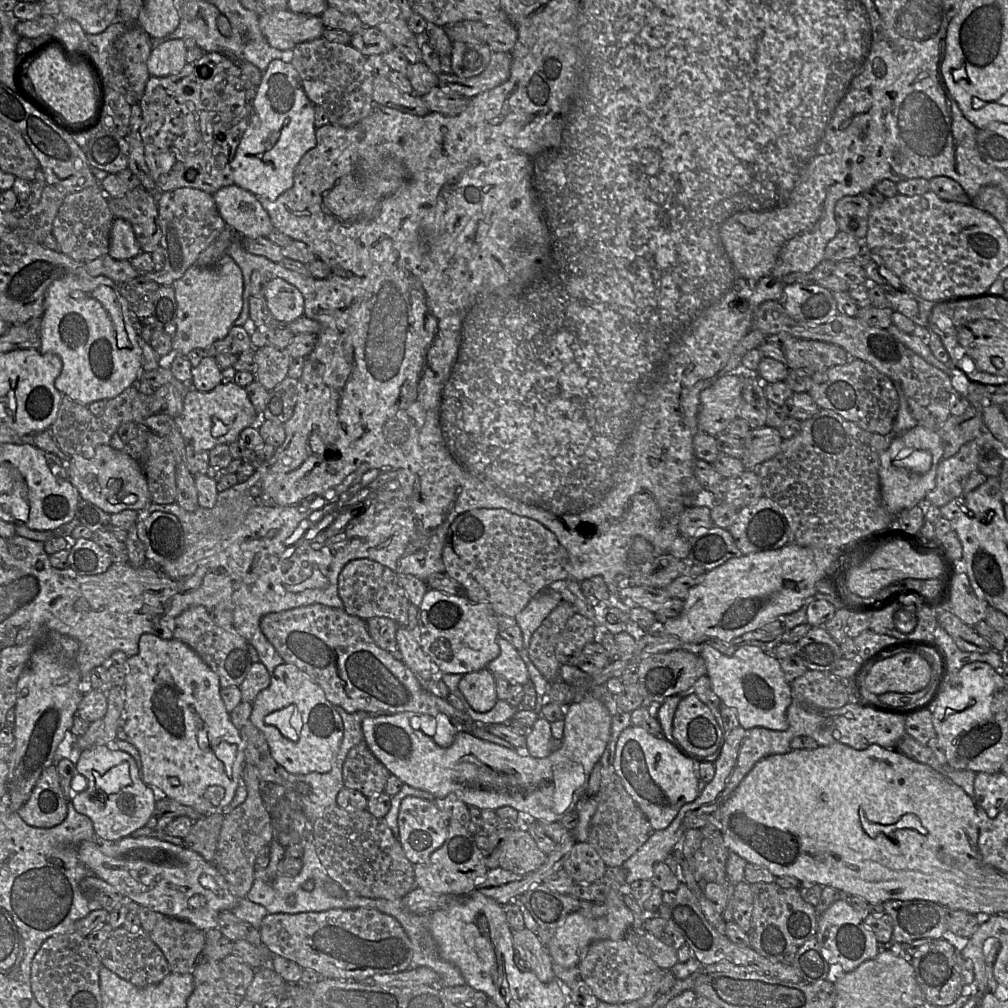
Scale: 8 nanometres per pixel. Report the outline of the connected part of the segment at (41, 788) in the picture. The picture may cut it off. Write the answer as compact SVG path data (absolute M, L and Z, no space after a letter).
M52 764L43 770L29 799L17 813L30 826L51 828L67 817L67 802L60 786L57 766Z

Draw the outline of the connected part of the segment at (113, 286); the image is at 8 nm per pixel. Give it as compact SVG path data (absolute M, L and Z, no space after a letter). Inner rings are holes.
M66 274L48 287L41 316L41 353L53 353L62 361L61 373L55 387L77 403L88 406L98 400L107 401L131 387L140 378L142 349L128 315L128 303L119 291L119 284L100 275L77 276Z

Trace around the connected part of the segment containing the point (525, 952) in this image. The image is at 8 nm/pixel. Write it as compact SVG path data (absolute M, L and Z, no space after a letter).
M525 928L512 931L512 938L515 951L525 957L537 978L543 983L553 981L553 961L536 933Z

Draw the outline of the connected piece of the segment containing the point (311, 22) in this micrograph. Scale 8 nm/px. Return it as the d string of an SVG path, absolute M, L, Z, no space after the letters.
M288 8L259 15L259 26L268 43L291 52L299 43L322 37L325 26L319 16L295 13Z

